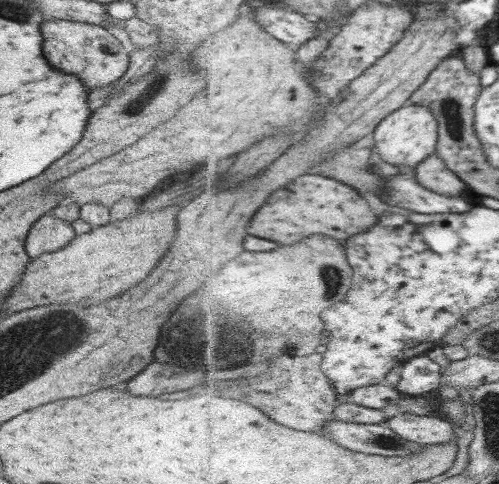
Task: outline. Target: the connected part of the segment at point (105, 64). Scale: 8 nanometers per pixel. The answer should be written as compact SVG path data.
M46 20L42 22L44 56L46 60L66 72L76 74L88 88L100 88L122 78L129 67L129 54L121 43L104 27L69 20Z

